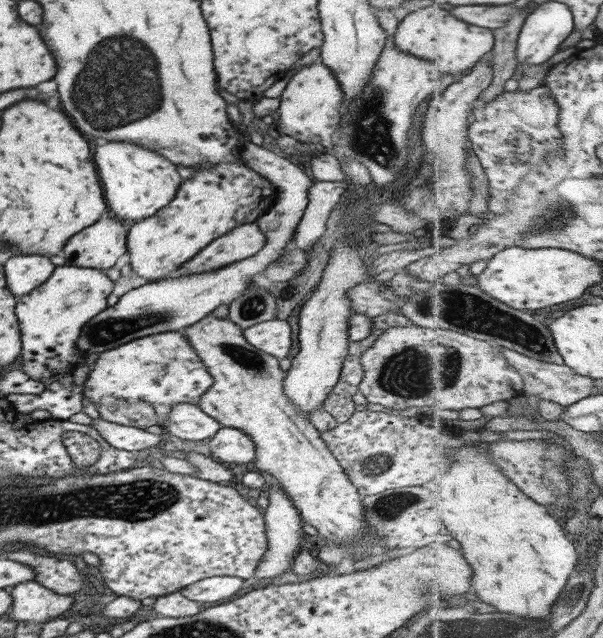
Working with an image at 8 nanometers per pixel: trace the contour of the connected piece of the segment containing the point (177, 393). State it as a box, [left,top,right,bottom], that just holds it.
[81,331,212,427]

